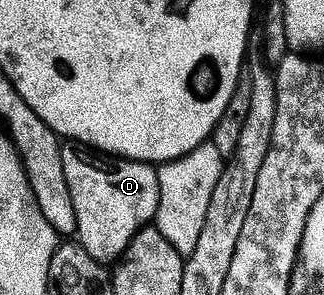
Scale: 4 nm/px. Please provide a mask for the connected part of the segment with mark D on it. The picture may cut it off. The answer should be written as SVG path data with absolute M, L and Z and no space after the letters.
M67 143L61 151L61 167L65 167L65 183L69 183L69 199L77 211L77 241L93 259L115 263L122 258L141 230L154 222L161 203L161 183L156 166L140 161L126 161L124 157L104 155L78 143Z

